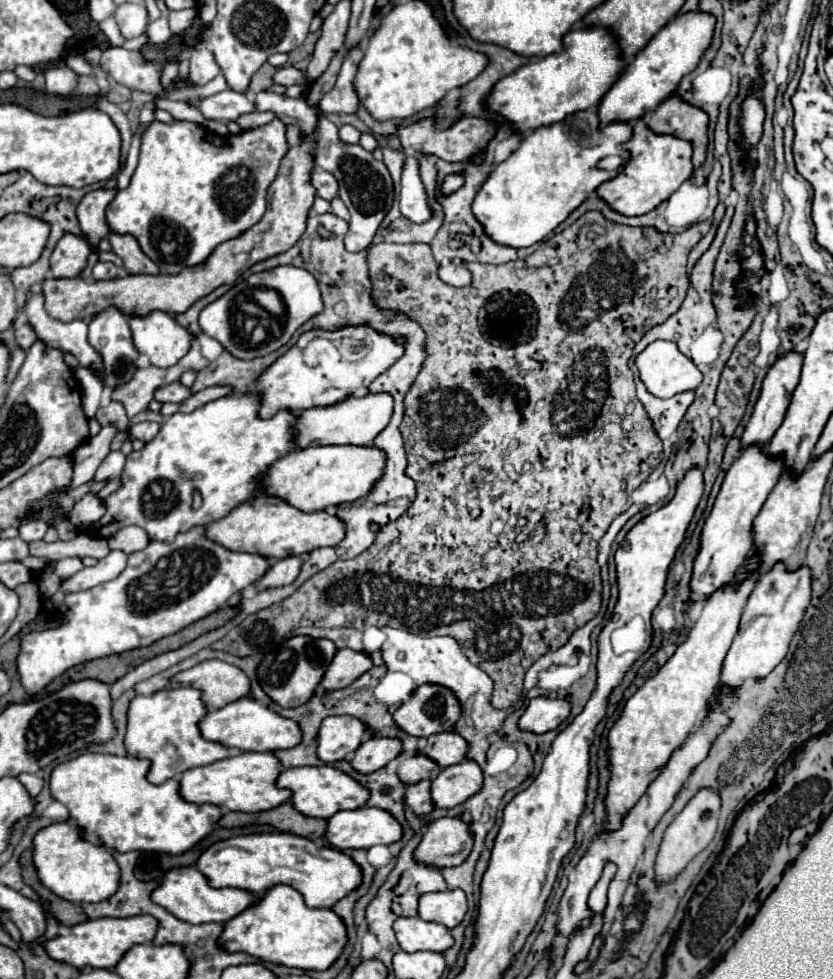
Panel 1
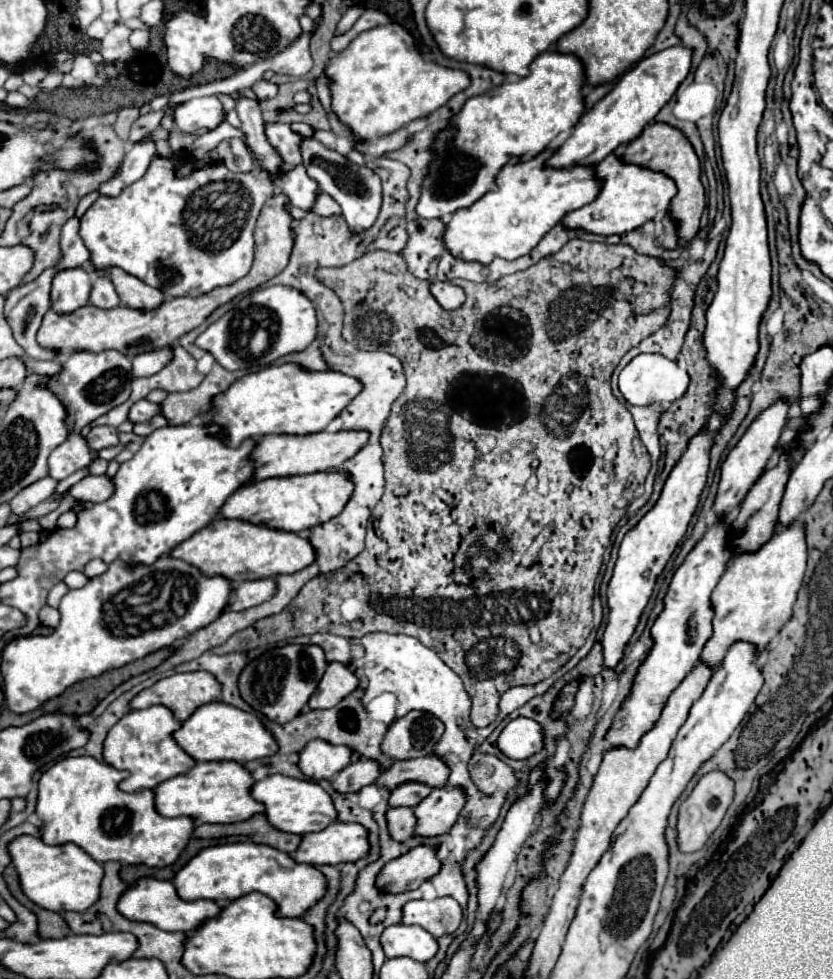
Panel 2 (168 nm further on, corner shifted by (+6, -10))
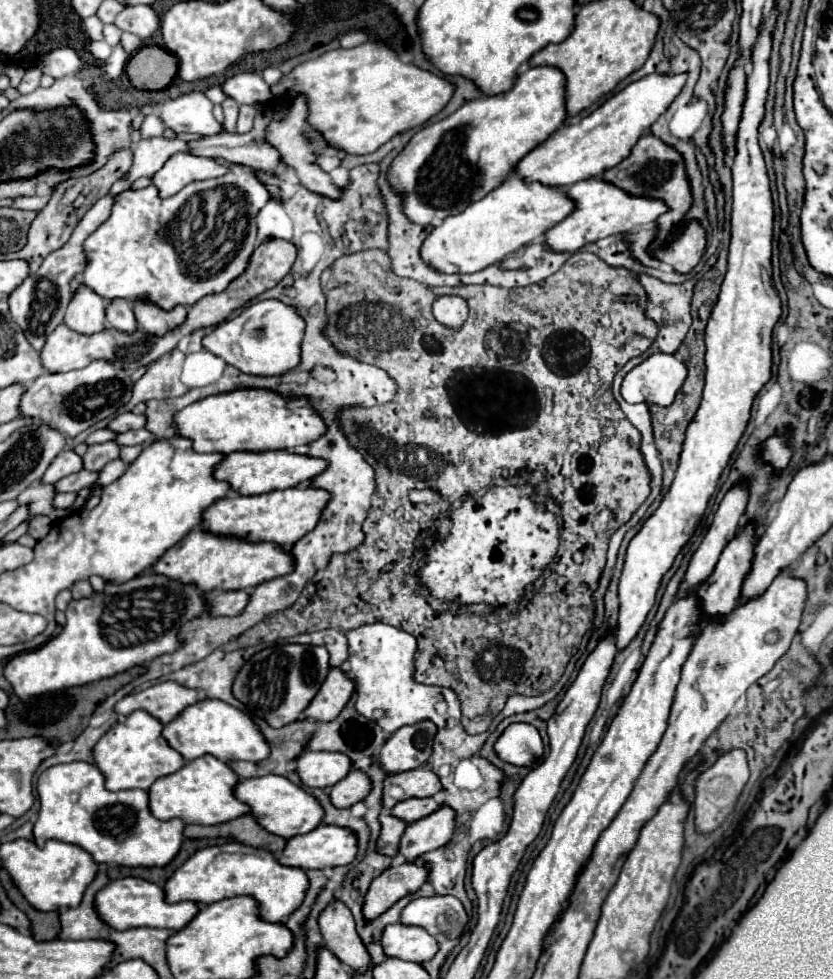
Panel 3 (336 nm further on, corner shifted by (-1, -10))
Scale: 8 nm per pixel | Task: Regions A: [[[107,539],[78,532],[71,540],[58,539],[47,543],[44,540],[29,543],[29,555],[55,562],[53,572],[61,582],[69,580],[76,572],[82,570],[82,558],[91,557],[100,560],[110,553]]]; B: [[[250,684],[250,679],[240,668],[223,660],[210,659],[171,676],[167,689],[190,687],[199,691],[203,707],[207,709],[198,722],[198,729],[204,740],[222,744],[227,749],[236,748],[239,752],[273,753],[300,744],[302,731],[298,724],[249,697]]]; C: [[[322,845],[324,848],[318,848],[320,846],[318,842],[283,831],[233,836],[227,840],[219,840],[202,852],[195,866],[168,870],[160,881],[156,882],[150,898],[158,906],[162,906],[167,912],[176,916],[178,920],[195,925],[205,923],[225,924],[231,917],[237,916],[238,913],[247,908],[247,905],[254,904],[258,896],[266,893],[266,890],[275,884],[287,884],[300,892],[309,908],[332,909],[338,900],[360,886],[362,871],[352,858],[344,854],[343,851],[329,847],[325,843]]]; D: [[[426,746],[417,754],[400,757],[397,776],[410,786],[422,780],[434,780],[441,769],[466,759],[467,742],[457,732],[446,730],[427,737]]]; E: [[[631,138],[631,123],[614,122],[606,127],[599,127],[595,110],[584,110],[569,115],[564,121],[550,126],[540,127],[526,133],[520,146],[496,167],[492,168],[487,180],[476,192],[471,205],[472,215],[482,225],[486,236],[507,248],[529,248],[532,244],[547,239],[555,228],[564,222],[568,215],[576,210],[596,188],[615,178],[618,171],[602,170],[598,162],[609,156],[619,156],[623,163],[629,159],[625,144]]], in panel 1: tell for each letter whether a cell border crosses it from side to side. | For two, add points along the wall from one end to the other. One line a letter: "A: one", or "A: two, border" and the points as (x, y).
A: two, border (81, 558), (67, 556), (55, 563)
B: two, border (248, 697), (244, 695), (220, 707), (207, 710)
C: two, border (195, 866), (207, 883), (213, 887), (239, 887), (257, 896)
D: two, border (417, 754), (426, 755), (440, 769)
E: one

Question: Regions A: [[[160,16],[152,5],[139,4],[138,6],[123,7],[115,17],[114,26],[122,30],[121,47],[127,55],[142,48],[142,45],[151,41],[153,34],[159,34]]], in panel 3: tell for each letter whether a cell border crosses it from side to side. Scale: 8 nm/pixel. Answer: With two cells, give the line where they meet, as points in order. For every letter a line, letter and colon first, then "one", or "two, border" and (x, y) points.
A: two, border (122, 33), (129, 31), (146, 42)

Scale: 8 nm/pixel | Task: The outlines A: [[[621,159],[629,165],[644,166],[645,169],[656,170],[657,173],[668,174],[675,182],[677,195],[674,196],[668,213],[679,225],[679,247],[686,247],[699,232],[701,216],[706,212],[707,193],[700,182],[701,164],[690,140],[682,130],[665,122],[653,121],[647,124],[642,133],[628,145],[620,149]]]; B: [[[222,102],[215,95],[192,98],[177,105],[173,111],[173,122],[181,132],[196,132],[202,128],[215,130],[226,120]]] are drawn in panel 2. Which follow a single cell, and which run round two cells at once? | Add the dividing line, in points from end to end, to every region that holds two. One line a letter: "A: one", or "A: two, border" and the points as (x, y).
A: one
B: one

